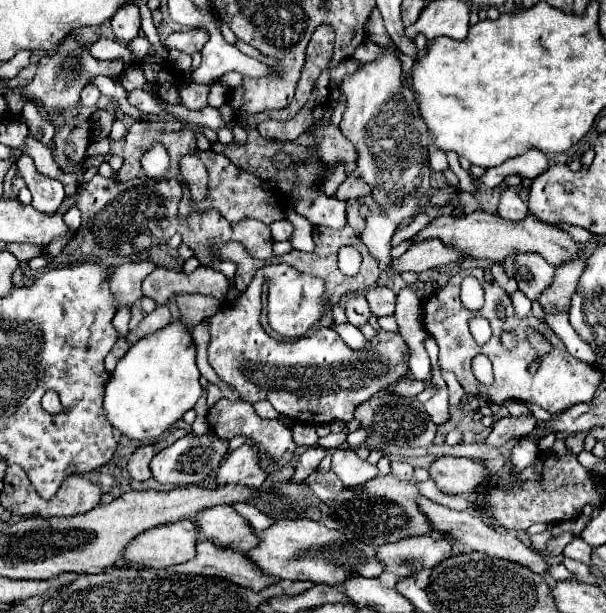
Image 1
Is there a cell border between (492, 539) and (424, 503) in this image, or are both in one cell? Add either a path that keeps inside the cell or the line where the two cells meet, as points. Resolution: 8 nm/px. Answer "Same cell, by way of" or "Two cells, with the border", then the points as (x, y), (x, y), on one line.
Same cell, by way of (473, 523)

